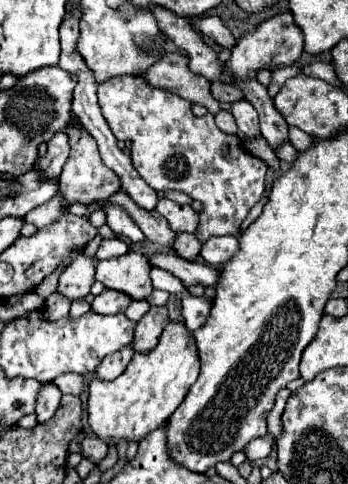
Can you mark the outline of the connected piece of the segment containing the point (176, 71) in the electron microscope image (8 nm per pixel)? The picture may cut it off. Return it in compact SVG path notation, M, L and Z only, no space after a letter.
M178 52L164 54L156 64L142 72L140 78L154 88L178 94L192 104L204 104L212 114L220 110L218 102L210 96L210 82L204 76L190 72L188 56L182 56Z

